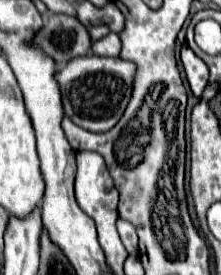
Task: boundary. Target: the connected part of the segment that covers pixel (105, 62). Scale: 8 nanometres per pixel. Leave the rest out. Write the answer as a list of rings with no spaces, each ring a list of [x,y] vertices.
[[[97,54],[73,58],[63,70],[57,72],[65,116],[69,116],[77,126],[89,132],[111,130],[119,122],[131,100],[135,72],[135,64],[123,58],[103,58]]]

